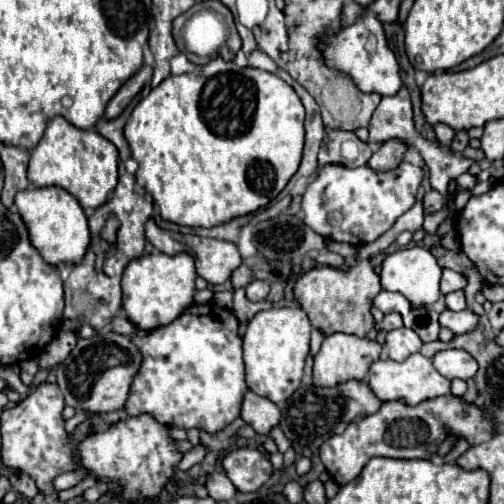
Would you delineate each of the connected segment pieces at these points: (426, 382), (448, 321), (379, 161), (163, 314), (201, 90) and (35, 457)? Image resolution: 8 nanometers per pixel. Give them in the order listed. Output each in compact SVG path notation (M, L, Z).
M420 352L412 354L410 358L406 358L404 362L394 362L394 360L376 360L370 366L370 372L366 376L366 384L370 386L370 390L382 400L400 400L406 402L410 406L416 406L424 400L430 398L438 398L438 396L446 396L450 394L450 380L444 378L432 364L432 360L424 358Z
M468 308L460 310L460 312L444 310L440 314L440 326L450 328L454 334L468 334L478 326L478 322L480 322L480 316Z
M388 140L388 142L384 142L384 144L372 154L372 158L368 160L368 166L370 166L374 172L394 170L394 168L402 162L406 150L408 150L408 148L406 148L402 142Z
M144 254L142 258L138 258L136 262L130 262L124 278L122 278L122 310L128 316L128 320L142 328L142 330L156 330L160 326L166 326L170 322L174 322L184 310L188 310L188 306L194 302L194 280L196 280L196 270L194 270L194 262L190 254L176 254L176 256L166 256L166 254Z
M220 56L212 58L206 66L198 66L196 70L180 76L168 76L164 78L152 92L142 98L136 108L132 110L128 124L124 126L124 136L130 144L132 158L138 162L136 170L136 182L154 198L154 204L160 208L162 220L174 222L178 226L202 226L202 228L212 228L224 222L230 222L236 216L252 214L258 208L266 208L276 196L284 190L288 180L296 174L300 160L302 160L302 148L304 148L304 106L294 92L292 86L288 86L282 78L276 74L256 70L256 68L240 68L234 62L224 62Z
M40 384L18 406L2 412L2 462L30 474L42 494L52 494L52 478L74 470L74 444L64 430L64 396L56 384Z

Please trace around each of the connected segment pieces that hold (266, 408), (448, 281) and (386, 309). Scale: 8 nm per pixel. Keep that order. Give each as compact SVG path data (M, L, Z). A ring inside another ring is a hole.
M248 390L242 400L240 418L258 434L268 434L270 428L280 422L280 408L274 402Z
M454 270L442 272L442 280L440 280L442 294L450 294L454 290L464 290L464 286L466 286L466 278L460 272L454 272Z
M382 290L376 298L374 298L374 306L378 310L382 310L384 314L390 314L390 312L398 312L398 314L408 314L408 310L412 308L410 302L398 294L398 292L388 292L388 290Z

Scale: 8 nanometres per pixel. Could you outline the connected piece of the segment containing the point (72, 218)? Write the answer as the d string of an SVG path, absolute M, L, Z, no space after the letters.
M28 188L16 194L18 212L28 228L30 244L40 252L40 256L50 264L80 264L90 246L90 228L84 210L78 200L64 188Z

